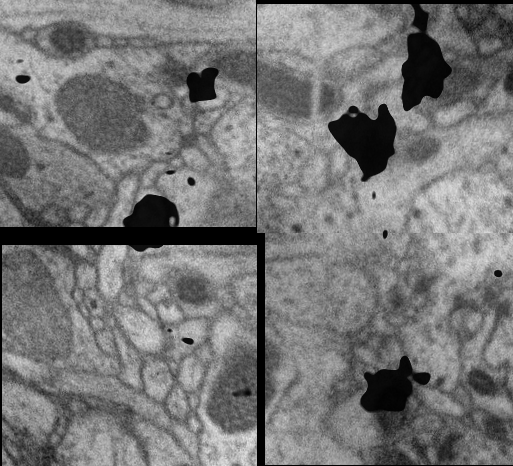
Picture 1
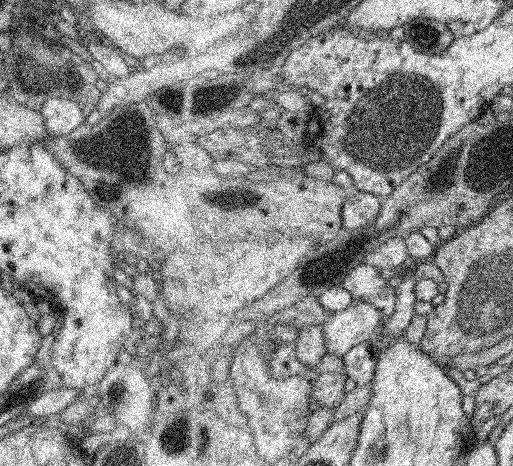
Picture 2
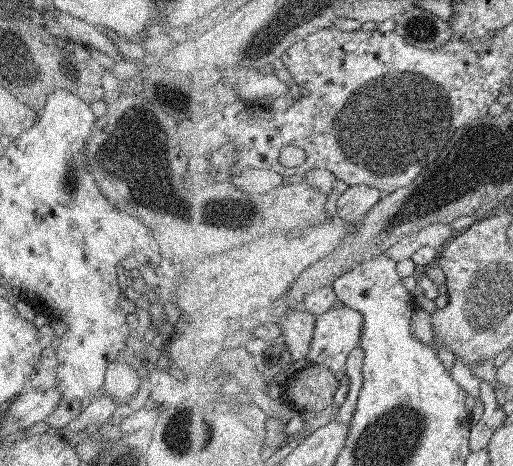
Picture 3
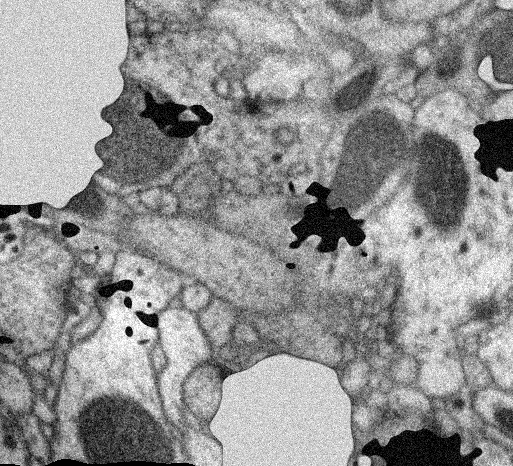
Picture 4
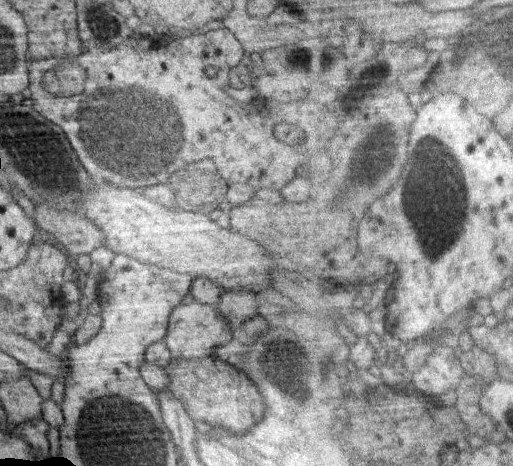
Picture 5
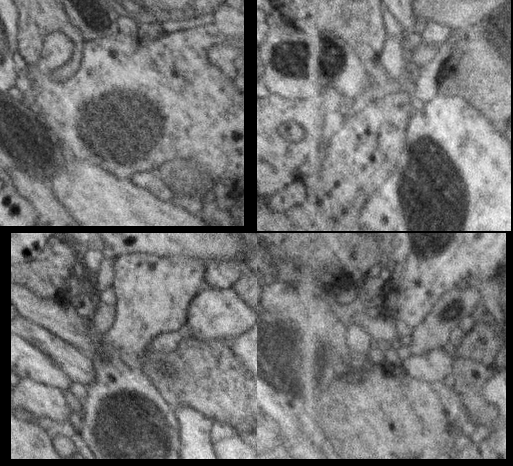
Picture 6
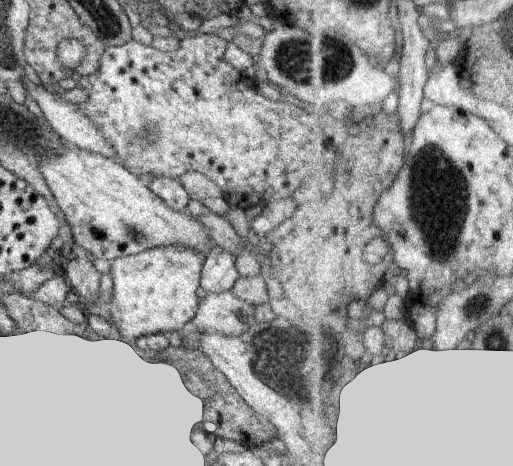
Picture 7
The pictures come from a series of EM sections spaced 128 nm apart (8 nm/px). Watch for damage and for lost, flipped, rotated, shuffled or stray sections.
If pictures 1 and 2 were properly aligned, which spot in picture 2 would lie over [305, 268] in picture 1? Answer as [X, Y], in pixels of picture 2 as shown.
[215, 254]

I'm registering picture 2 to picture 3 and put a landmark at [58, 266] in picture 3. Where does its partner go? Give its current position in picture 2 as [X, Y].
[54, 260]

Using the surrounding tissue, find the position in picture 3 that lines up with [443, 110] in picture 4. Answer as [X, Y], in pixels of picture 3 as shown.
[67, 114]

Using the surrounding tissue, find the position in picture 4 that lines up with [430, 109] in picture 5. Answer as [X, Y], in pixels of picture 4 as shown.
[428, 106]

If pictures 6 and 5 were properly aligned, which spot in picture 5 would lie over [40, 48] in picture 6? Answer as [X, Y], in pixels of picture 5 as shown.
[53, 55]

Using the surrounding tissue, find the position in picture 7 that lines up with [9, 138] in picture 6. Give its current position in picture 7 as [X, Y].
[22, 145]

